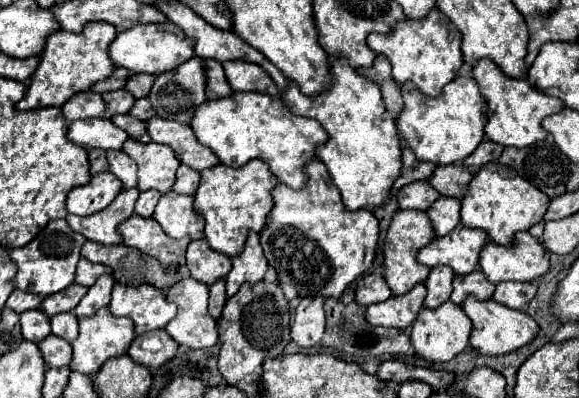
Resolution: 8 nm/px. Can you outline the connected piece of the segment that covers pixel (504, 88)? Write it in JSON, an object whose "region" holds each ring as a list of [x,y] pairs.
{"region":[[[481,59],[473,71],[473,79],[479,85],[481,95],[487,99],[487,125],[485,125],[485,135],[503,147],[529,147],[537,141],[543,141],[547,137],[547,131],[541,127],[541,121],[547,115],[555,115],[563,109],[563,101],[557,97],[543,95],[535,87],[529,85],[525,79],[511,79],[499,71],[499,67],[489,59]]]}

